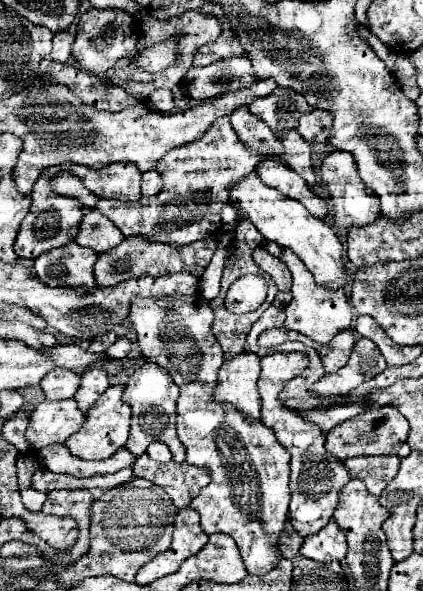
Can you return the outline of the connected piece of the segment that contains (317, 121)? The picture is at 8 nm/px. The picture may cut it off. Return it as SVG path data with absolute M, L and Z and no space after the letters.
M313 110L303 120L299 120L297 132L307 140L307 142L327 142L331 130L331 114L323 110Z

